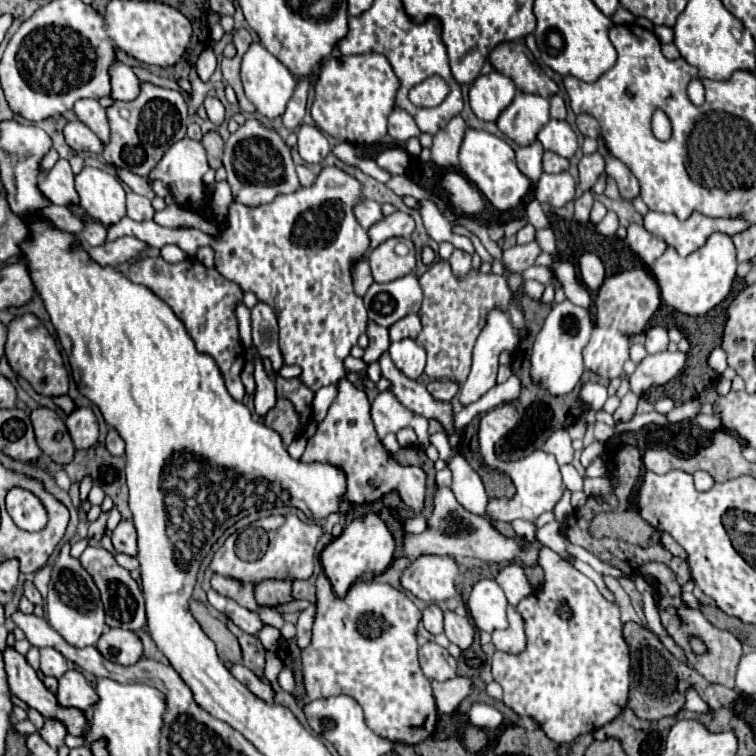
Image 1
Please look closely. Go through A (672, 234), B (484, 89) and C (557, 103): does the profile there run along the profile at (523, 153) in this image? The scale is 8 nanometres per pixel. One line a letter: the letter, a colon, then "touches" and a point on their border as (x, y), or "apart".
A: apart
B: apart
C: apart

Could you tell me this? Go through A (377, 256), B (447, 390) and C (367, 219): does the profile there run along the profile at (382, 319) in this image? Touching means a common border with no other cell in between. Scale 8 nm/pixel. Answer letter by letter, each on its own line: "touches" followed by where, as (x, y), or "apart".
A: touches (393, 279)
B: apart
C: apart

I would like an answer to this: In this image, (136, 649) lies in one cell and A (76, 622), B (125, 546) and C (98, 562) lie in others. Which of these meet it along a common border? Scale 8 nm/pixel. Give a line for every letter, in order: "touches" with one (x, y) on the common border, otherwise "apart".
A: touches (100, 636)
B: apart
C: touches (123, 628)

